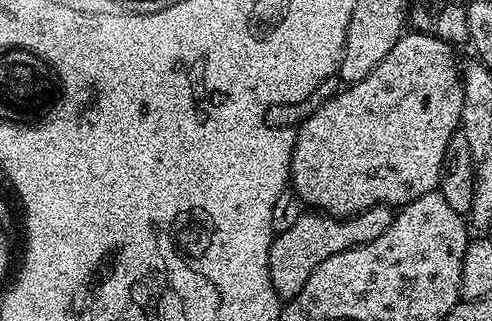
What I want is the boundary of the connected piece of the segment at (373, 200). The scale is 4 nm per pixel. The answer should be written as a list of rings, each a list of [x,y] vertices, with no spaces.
[[[408,31],[400,36],[393,50],[389,50],[389,54],[385,54],[385,58],[381,58],[381,62],[377,62],[377,66],[373,66],[373,70],[369,70],[365,78],[361,78],[361,82],[346,85],[336,96],[329,98],[329,102],[325,102],[313,114],[309,114],[309,118],[305,118],[305,122],[299,125],[295,134],[289,184],[293,191],[303,199],[308,209],[318,210],[328,216],[346,218],[378,204],[402,206],[421,198],[421,194],[429,194],[438,189],[441,170],[445,162],[445,146],[449,146],[449,138],[453,138],[453,134],[460,131],[463,77],[460,65],[458,63],[455,65],[455,52],[456,49],[452,45],[446,44],[441,38],[432,36],[429,32]]]

